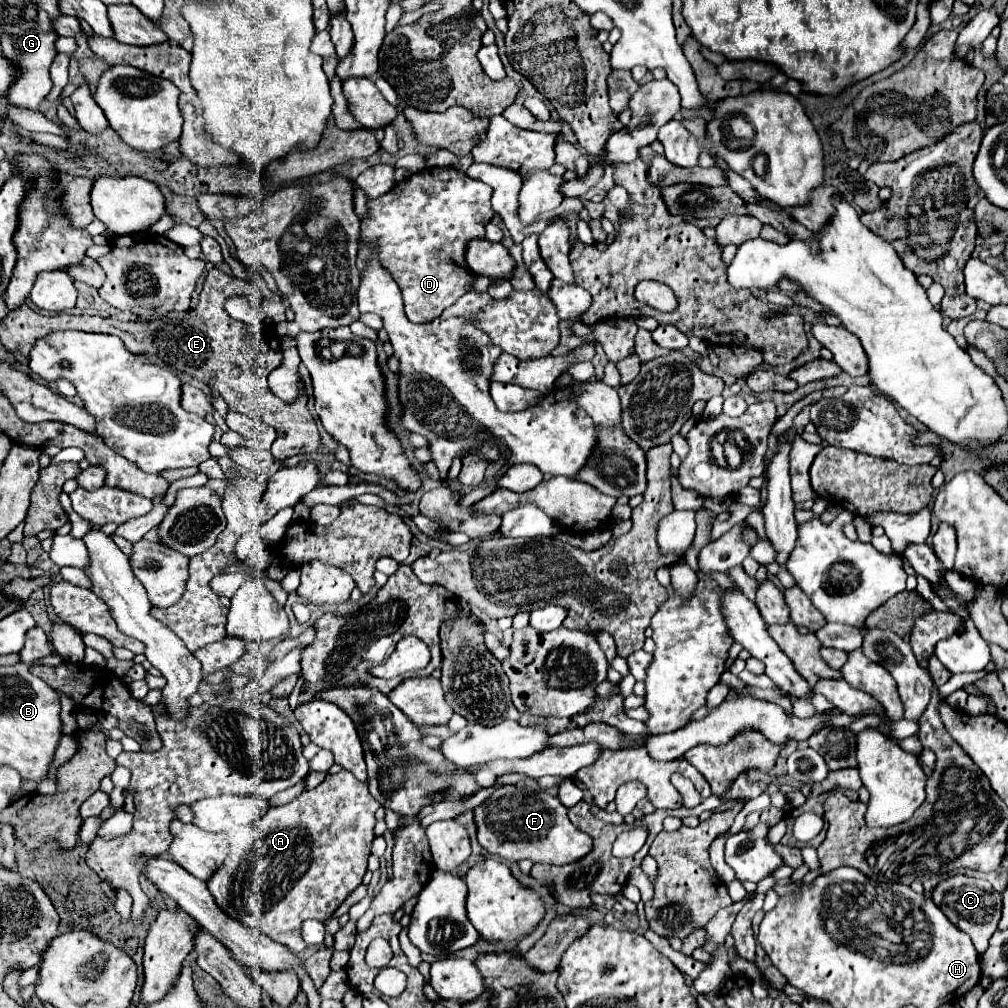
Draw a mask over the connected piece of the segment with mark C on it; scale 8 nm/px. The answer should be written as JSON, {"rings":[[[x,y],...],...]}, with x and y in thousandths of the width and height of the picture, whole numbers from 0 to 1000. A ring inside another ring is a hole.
{"rings":[[[947,868],[938,874],[934,874],[926,884],[926,896],[943,912],[947,920],[957,924],[963,934],[967,936],[969,945],[975,945],[981,930],[987,926],[989,916],[993,912],[993,886],[989,886],[979,874],[959,870],[959,868]]]}

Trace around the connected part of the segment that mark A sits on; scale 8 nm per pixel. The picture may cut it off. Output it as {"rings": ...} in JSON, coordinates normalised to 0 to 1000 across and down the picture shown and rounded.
{"rings":[[[336,765],[324,768],[316,781],[301,785],[289,797],[273,801],[255,814],[255,834],[243,852],[237,852],[237,858],[233,858],[233,852],[223,852],[223,856],[205,874],[213,896],[223,908],[237,914],[239,918],[259,924],[271,934],[287,939],[291,945],[299,945],[305,939],[305,936],[299,932],[299,916],[303,912],[314,912],[318,916],[324,914],[340,896],[340,892],[360,876],[368,834],[372,830],[372,805],[376,801],[378,799],[366,787],[364,777],[352,773],[350,767]]]}

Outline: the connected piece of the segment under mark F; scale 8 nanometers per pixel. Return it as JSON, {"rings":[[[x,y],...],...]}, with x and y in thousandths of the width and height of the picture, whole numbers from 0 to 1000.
{"rings":[[[531,773],[525,775],[515,775],[509,779],[501,779],[493,783],[481,797],[471,801],[471,816],[473,816],[473,832],[475,838],[489,846],[495,848],[501,854],[519,854],[525,852],[529,856],[543,856],[543,858],[563,858],[578,852],[586,842],[588,842],[588,832],[574,824],[563,811],[563,803],[559,797],[553,793],[551,787],[547,785],[533,785]]]}

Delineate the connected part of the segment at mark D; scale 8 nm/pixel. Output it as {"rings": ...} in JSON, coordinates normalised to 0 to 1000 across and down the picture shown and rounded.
{"rings":[[[426,166],[422,170],[406,174],[402,180],[394,182],[390,189],[366,201],[366,215],[358,219],[358,239],[362,237],[376,239],[378,263],[390,271],[400,291],[402,311],[408,318],[422,320],[426,316],[432,316],[434,313],[439,311],[439,307],[449,303],[457,293],[465,289],[465,281],[469,273],[463,267],[459,251],[465,237],[481,235],[479,223],[491,213],[485,201],[487,191],[489,189],[485,184],[467,178],[463,172]]]}

